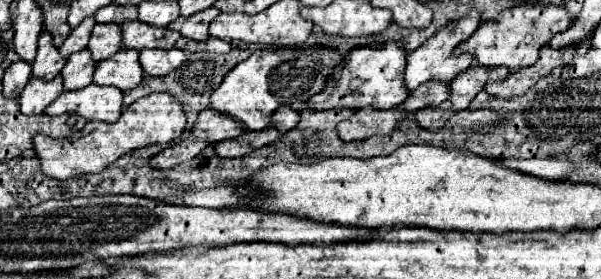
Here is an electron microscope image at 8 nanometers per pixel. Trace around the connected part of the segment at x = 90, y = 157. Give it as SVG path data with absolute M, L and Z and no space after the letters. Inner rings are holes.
M148 94L140 100L136 100L134 104L130 104L122 112L118 122L114 122L114 124L98 122L94 126L94 130L90 130L80 140L70 142L70 140L54 140L48 136L36 136L34 152L36 152L36 158L40 160L42 172L48 178L68 180L68 178L76 178L82 174L102 172L108 164L116 162L120 156L128 154L130 150L144 148L144 146L158 144L158 142L162 142L162 144L172 142L182 134L184 126L186 126L186 116L176 98L172 98L170 94Z

